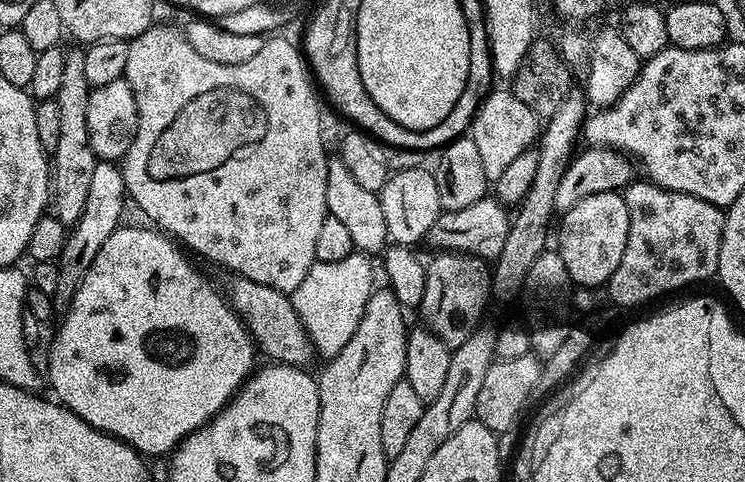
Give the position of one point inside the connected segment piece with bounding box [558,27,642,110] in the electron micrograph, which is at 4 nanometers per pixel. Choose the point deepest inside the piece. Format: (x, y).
(612, 67)

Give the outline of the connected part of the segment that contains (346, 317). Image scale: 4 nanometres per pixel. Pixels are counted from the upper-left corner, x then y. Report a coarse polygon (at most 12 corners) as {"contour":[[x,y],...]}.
{"contour":[[355,250],[317,262],[291,292],[321,357],[358,330],[374,291]]}

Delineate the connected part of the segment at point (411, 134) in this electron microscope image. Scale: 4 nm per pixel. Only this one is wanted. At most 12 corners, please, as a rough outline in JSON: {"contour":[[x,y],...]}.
{"contour":[[470,34],[468,81],[425,132],[378,110],[358,54],[306,63],[325,101],[381,145],[440,150],[471,129],[494,79],[488,34]]}

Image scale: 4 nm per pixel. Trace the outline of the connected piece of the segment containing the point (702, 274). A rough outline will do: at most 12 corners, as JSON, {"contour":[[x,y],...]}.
{"contour":[[633,179],[606,285],[644,304],[716,276],[725,209]]}

